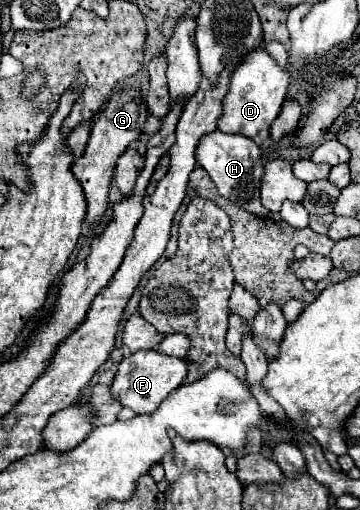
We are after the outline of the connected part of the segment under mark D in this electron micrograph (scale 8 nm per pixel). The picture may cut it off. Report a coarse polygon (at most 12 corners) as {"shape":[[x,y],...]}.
{"shape":[[263,48],[231,74],[217,128],[269,138],[289,76]]}

